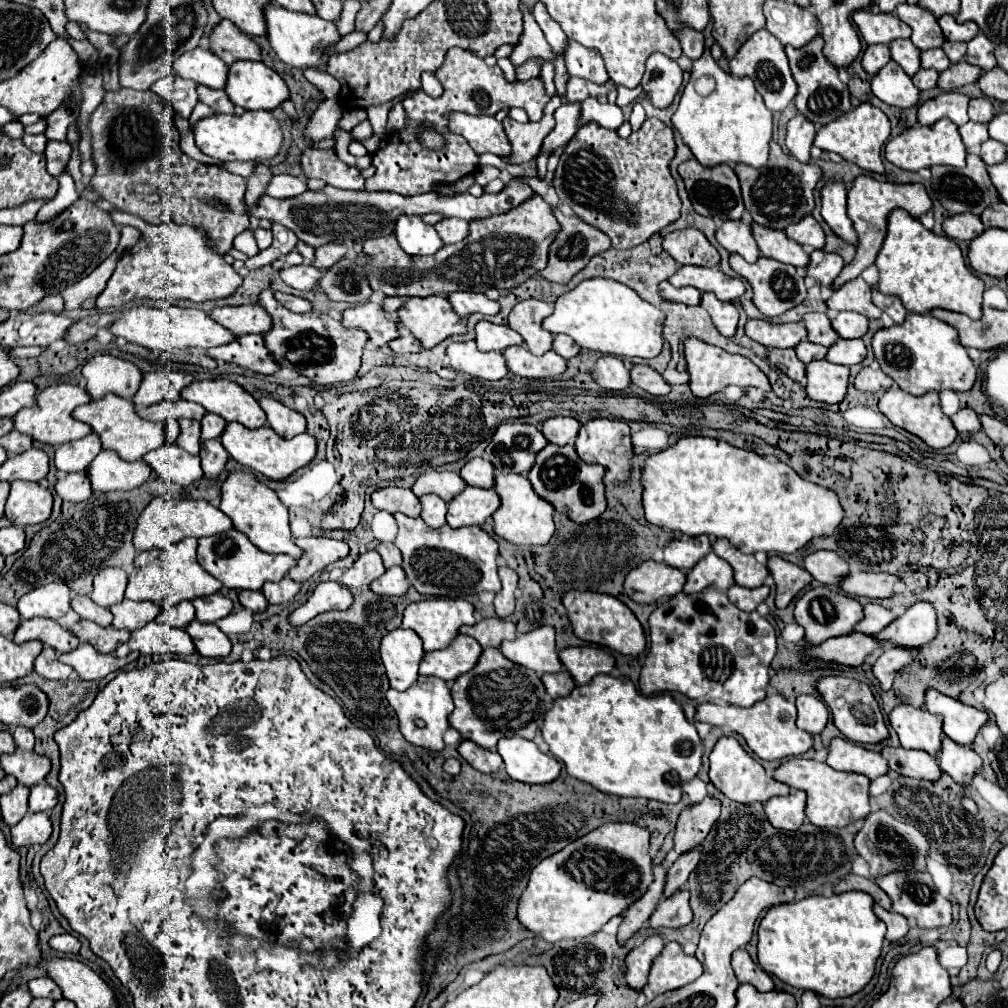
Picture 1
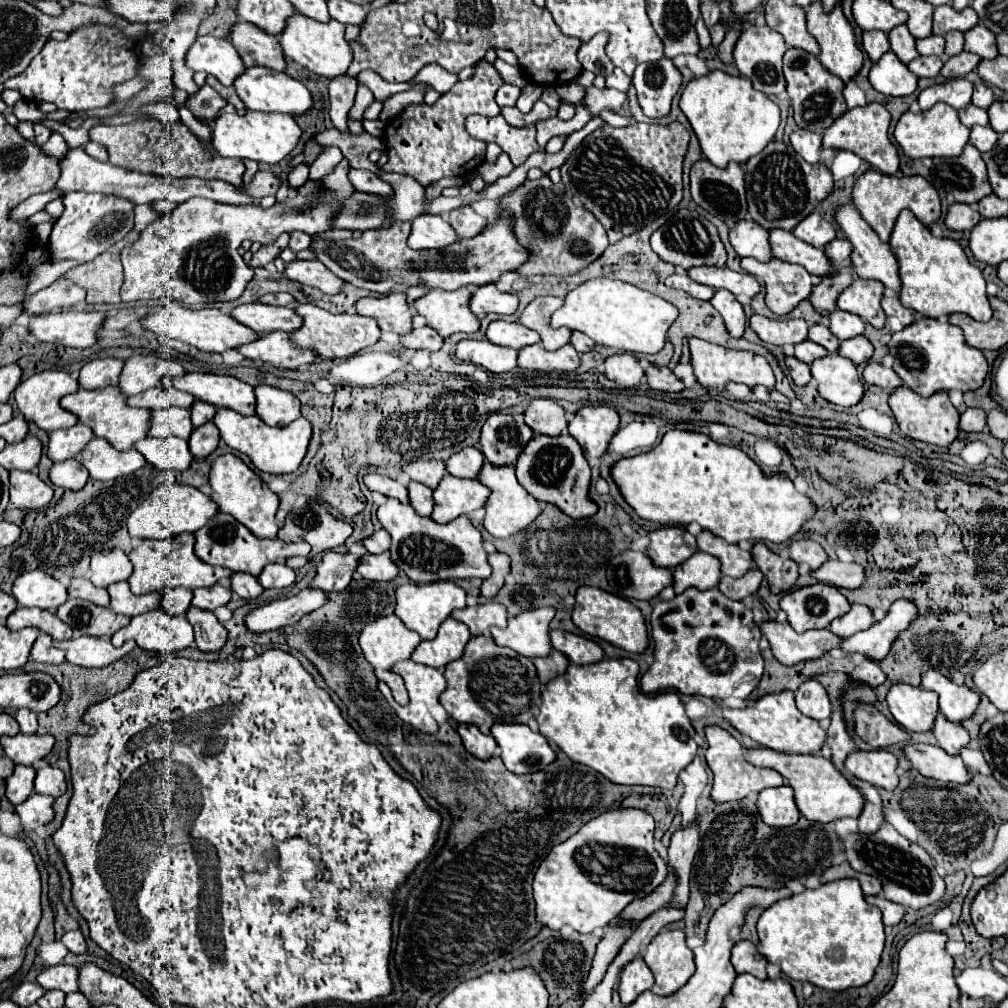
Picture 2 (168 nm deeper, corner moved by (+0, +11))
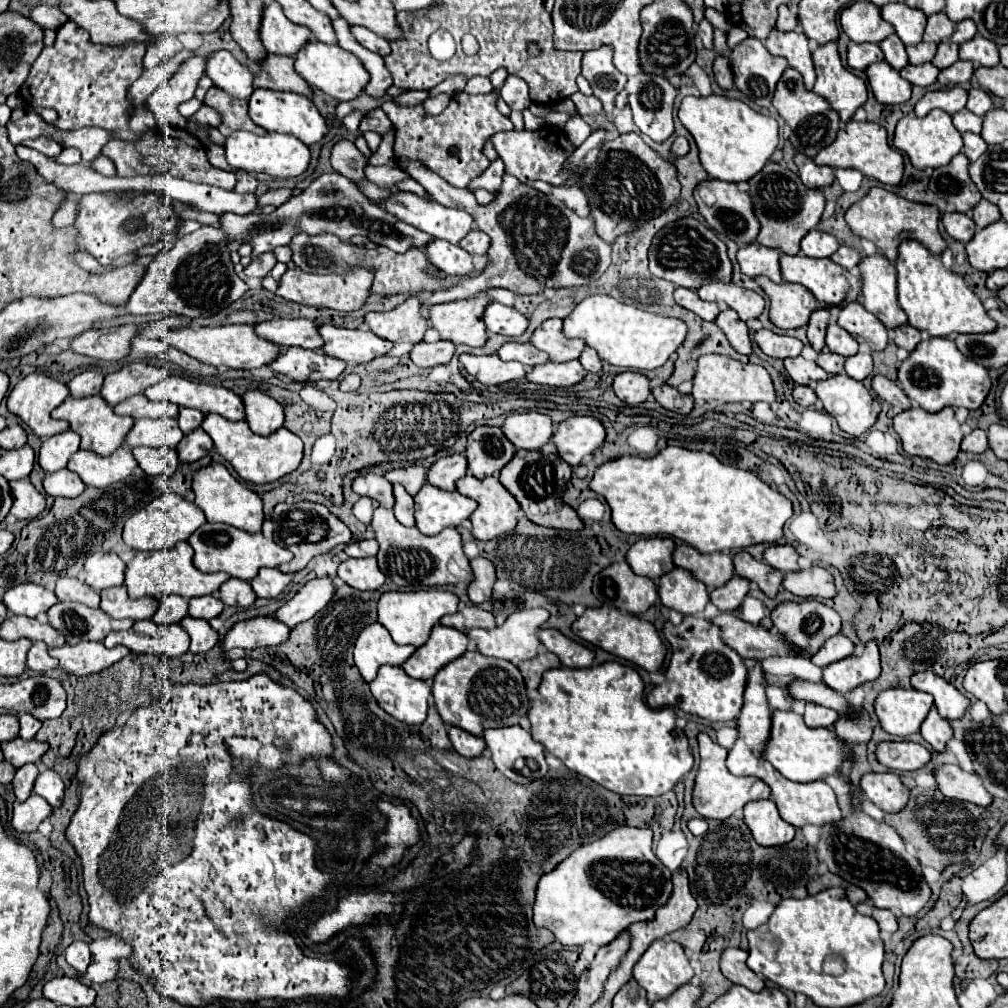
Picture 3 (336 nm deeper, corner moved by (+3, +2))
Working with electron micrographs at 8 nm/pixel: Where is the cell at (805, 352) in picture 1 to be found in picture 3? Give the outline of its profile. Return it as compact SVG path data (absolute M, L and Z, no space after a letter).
M794 356L794 358L786 358L784 360L786 372L790 374L790 378L796 384L806 384L806 386L814 386L814 382L828 378L828 372L824 372L816 362L812 360L804 360L802 356Z

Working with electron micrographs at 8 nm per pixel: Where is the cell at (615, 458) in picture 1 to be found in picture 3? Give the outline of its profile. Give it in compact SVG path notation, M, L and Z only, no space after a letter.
M570 416L560 422L554 432L554 444L558 446L560 456L570 464L578 466L586 462L596 448L606 440L604 424L594 416Z

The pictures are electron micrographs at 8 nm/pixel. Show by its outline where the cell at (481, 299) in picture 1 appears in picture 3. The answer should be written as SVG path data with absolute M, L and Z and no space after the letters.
M490 302L484 310L484 324L492 334L498 332L504 336L520 336L528 326L528 318L510 306Z

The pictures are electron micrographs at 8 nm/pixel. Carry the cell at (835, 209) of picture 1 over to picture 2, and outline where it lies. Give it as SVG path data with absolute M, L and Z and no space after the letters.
M851 205L839 207L837 215L835 215L839 227L843 229L845 237L853 243L853 253L851 253L851 261L855 265L855 271L861 279L875 279L879 281L885 289L891 289L895 293L901 291L901 279L899 279L899 265L897 265L897 257L893 253L893 249L889 247L889 243L883 243L877 233L863 221L863 217L859 215L857 209L853 209Z

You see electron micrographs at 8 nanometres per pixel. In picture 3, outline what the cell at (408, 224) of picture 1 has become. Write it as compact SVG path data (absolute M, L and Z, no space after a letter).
M432 238L422 250L434 266L438 266L450 276L466 276L474 272L472 256L456 244L450 244L440 238Z

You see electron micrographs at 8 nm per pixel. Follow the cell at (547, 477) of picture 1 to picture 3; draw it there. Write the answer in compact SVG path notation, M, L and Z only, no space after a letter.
M548 442L542 450L518 450L516 456L510 460L510 466L504 466L498 478L510 494L518 500L522 510L526 512L528 520L534 520L540 526L550 528L564 528L564 530L582 530L584 522L576 514L572 506L564 502L564 492L568 482L572 480L572 468L568 462L564 462L558 454L556 444Z

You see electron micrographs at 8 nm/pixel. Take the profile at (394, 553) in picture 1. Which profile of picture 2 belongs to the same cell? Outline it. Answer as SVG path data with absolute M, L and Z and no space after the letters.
M379 529L379 531L375 531L371 537L363 539L363 545L365 545L365 549L367 549L369 553L383 553L383 551L389 549L391 537L389 537L389 533L385 533L385 529Z

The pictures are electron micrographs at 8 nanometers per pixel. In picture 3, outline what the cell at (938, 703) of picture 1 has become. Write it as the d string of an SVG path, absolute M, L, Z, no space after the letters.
M918 672L912 678L912 688L920 692L928 692L934 696L934 704L938 714L946 720L958 720L966 714L970 700L962 696L950 682L932 674L932 672Z

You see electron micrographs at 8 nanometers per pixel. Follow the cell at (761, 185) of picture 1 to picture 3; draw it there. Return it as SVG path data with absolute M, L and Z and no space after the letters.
M768 162L756 176L748 180L750 184L750 198L754 206L754 214L760 222L760 234L756 238L758 244L776 248L786 254L800 252L800 240L806 232L816 228L824 212L824 194L820 188L806 188L800 176L786 168L786 164Z

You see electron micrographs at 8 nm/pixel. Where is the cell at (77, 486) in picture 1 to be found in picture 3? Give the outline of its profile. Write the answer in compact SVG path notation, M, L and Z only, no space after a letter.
M58 470L54 474L46 474L44 478L44 490L46 494L58 498L58 496L64 496L64 498L76 498L84 492L84 482L80 480L78 474L70 472L70 470Z

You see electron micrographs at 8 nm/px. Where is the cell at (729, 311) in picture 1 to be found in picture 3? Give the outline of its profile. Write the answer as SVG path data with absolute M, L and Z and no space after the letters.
M726 308L722 310L716 320L714 320L720 330L726 334L728 342L732 344L732 348L740 354L750 354L752 352L752 340L750 340L750 332L748 332L748 326L746 322L742 322L738 318L738 314L734 314L734 310Z

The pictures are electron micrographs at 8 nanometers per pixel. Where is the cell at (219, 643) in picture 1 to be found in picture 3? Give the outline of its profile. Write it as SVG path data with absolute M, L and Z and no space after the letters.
M186 616L186 618L182 618L180 626L192 638L190 652L194 652L194 654L208 652L208 650L212 650L218 644L218 632L206 620L198 620L198 618Z

